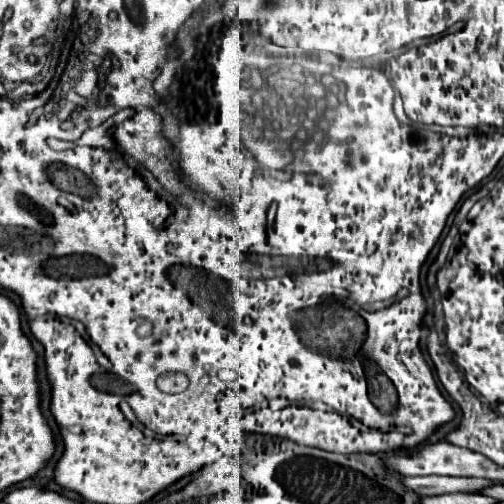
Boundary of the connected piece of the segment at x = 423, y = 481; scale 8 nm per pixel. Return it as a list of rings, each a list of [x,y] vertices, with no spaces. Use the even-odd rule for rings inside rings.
[[[407,476],[405,486],[421,496],[437,496],[449,492],[481,492],[483,488],[493,486],[493,480],[485,478],[467,478],[467,476]]]

